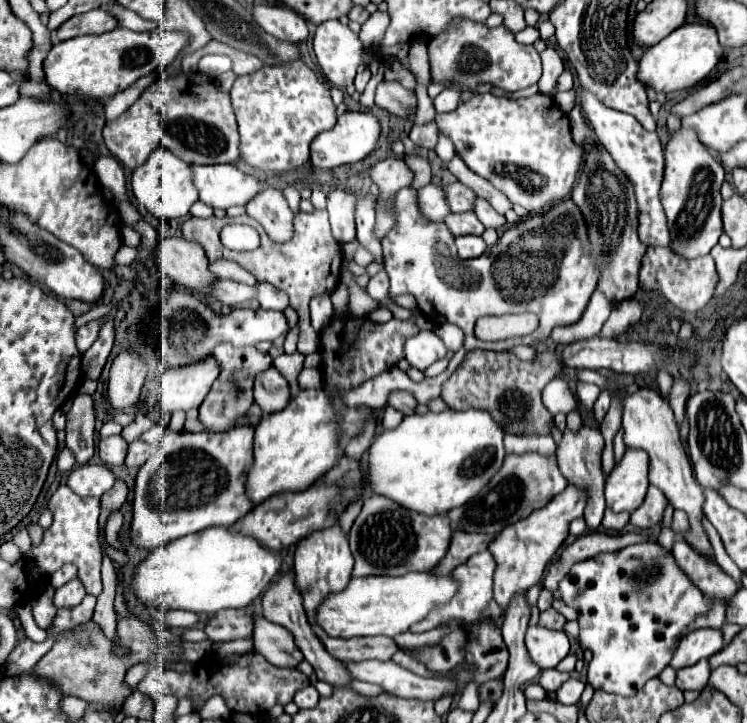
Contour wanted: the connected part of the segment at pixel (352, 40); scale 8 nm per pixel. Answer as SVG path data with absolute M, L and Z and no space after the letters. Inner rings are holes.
M339 20L319 24L313 48L323 74L333 86L347 88L353 84L365 46L359 36L349 30L349 26L343 26Z

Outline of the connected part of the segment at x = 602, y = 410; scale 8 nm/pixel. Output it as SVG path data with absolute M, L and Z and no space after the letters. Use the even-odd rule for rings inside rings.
M601 392L595 406L593 406L593 412L595 412L595 418L597 422L603 422L603 416L607 414L609 410L609 402L611 402L611 396L607 396L607 392Z

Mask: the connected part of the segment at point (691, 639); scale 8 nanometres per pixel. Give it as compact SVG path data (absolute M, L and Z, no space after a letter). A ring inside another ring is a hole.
M693 630L683 640L679 640L675 656L671 658L671 668L681 670L683 666L693 666L701 658L711 658L723 648L723 636L721 630Z

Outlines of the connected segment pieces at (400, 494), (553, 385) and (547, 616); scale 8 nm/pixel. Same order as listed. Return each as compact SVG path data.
M445 410L445 412L427 412L405 416L403 422L379 434L369 446L369 472L367 480L375 494L387 496L403 508L411 508L419 514L447 514L449 510L463 506L467 500L477 496L477 492L487 486L487 482L501 468L505 458L503 450L503 428L489 416L485 410Z
M559 376L545 386L545 390L543 390L543 404L547 406L547 410L551 414L557 414L557 412L569 414L573 410L579 410L579 402L575 400L575 394L567 386L567 382L561 380Z
M549 608L545 612L541 612L541 618L539 618L539 624L545 626L545 628L551 628L551 630L563 630L565 626L565 616L561 616L557 610Z

